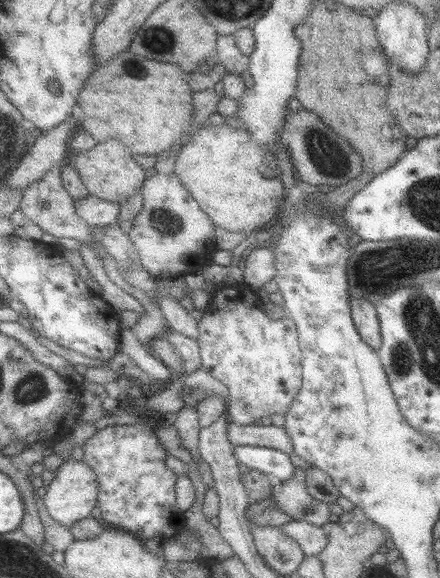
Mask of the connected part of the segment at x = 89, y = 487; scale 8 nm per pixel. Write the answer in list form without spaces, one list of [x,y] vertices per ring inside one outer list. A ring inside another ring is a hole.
[[[69,458],[63,462],[56,470],[56,477],[44,496],[44,504],[48,513],[70,528],[77,522],[92,515],[97,515],[97,505],[99,504],[99,475],[83,459],[76,460]]]

